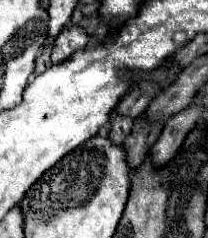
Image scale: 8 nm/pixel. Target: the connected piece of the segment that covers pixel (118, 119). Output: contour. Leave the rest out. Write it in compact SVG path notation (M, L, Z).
M115 116L111 120L111 132L109 132L109 138L119 146L123 144L123 140L129 136L131 128L133 128L133 118L125 118L125 116Z

